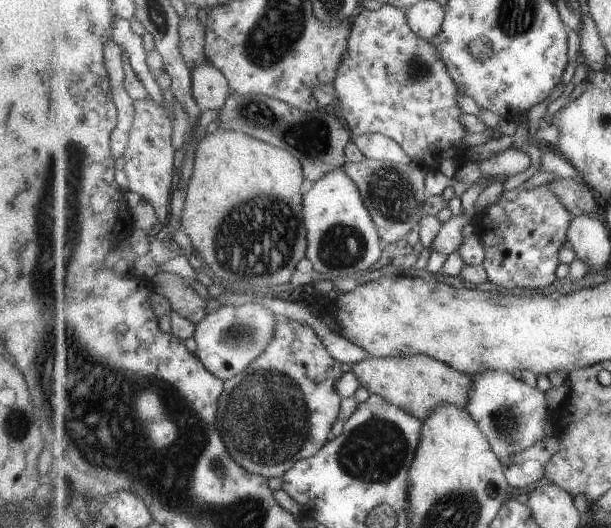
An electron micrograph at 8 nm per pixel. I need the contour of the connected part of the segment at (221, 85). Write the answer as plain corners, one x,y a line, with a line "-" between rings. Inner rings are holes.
209,60
193,71
193,90
203,112
222,110
233,92
227,74

